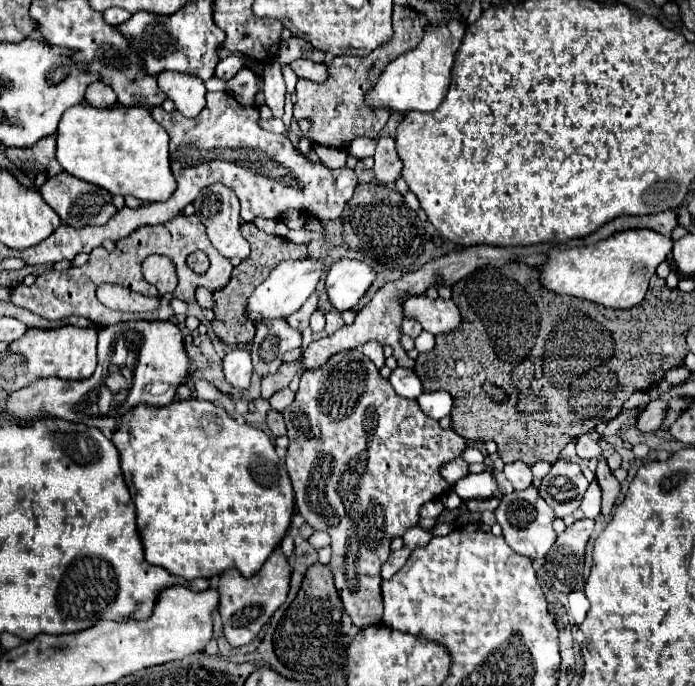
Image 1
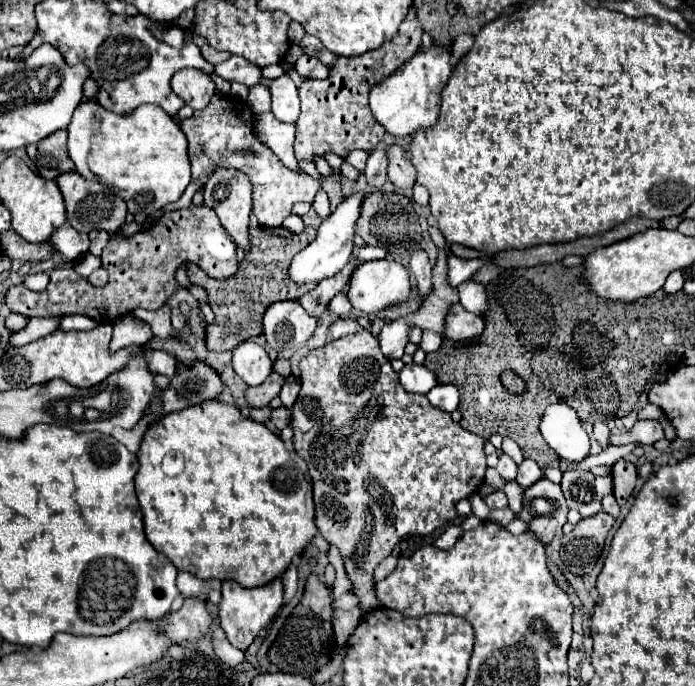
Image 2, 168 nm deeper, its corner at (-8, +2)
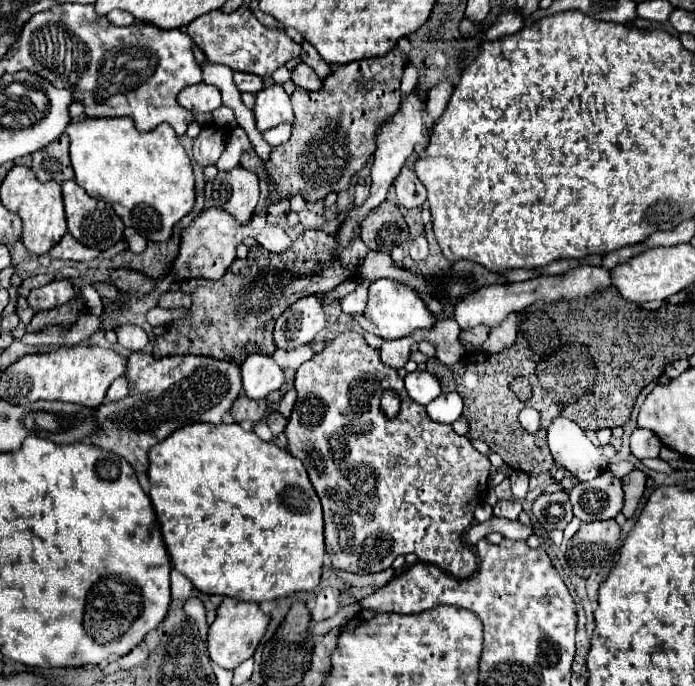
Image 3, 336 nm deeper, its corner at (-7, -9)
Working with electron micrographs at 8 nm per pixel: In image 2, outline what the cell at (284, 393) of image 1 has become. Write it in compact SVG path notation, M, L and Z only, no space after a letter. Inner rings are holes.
M288 376L286 384L284 384L284 386L282 386L282 390L280 390L282 406L292 408L292 404L294 404L294 402L296 402L296 398L298 398L298 392L300 392L300 382L298 382L294 376Z

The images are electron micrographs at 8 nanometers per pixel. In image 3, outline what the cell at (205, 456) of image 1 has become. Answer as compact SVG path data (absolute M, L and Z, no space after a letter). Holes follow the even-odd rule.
M193 423L173 431L167 439L151 447L149 461L149 497L161 523L171 563L201 593L219 593L239 601L260 603L319 587L325 557L323 511L297 457L271 441L261 441L239 423Z

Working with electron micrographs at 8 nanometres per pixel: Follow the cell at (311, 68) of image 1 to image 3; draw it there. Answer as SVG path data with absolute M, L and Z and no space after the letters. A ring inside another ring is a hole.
M299 63L295 69L293 69L293 83L297 85L297 87L301 87L301 89L307 89L307 91L317 91L317 89L321 89L321 79L315 75L315 71L309 67L309 65L305 65L305 63Z

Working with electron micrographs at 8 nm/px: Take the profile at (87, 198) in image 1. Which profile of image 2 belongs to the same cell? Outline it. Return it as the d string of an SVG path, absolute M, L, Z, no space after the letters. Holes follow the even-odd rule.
M64 172L56 180L56 184L58 184L58 188L60 188L62 196L64 196L68 222L78 232L106 230L108 234L114 234L126 222L126 204L108 186L104 186L100 182L84 180L84 176L80 176L78 172Z

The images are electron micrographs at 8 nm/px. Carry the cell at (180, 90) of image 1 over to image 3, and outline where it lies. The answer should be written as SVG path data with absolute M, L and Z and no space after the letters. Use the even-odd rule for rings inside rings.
M205 83L189 85L177 95L177 101L181 107L189 111L207 113L221 107L221 91L215 85L205 85Z

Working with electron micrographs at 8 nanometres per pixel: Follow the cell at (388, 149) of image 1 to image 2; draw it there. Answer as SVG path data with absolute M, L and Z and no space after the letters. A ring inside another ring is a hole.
M398 144L388 146L386 152L388 152L388 178L390 178L390 182L398 190L410 190L416 182L416 168L412 166L408 152Z

